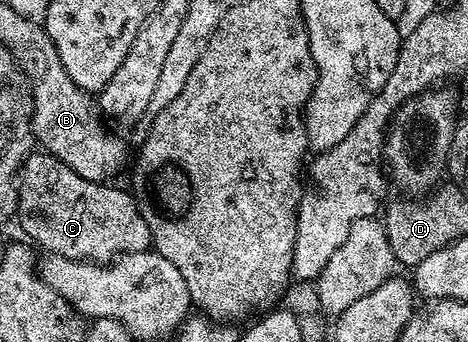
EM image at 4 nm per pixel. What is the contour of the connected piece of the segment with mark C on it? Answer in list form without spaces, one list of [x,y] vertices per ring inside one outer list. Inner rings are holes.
[[[32,153],[23,160],[17,186],[17,224],[36,248],[44,247],[44,252],[106,265],[120,255],[145,251],[152,246],[151,230],[145,225],[145,217],[141,217],[130,190],[85,181],[85,177],[46,153]]]

